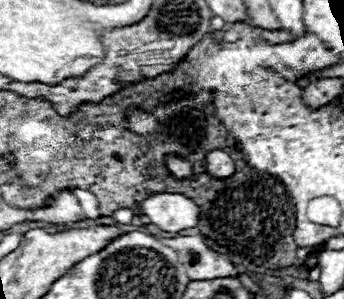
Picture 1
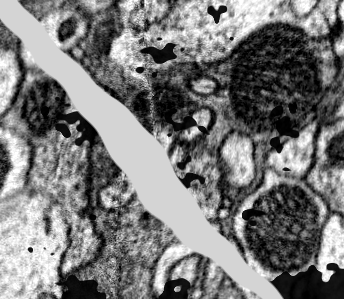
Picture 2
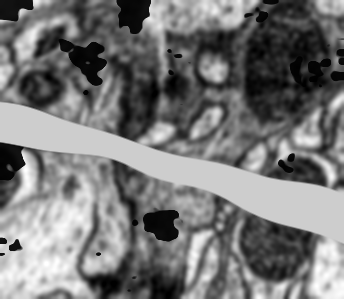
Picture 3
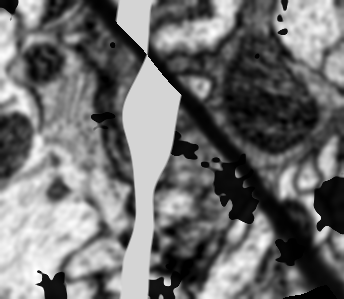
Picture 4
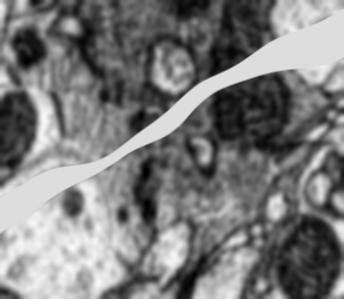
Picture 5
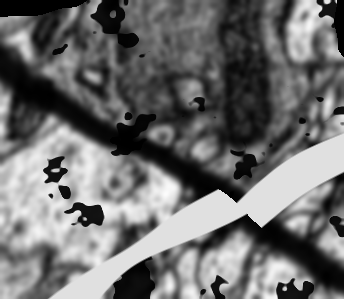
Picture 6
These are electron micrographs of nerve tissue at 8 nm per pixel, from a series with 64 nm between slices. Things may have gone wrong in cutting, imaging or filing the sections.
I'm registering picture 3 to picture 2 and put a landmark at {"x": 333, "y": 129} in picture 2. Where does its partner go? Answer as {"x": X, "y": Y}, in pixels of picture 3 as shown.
{"x": 343, "y": 109}

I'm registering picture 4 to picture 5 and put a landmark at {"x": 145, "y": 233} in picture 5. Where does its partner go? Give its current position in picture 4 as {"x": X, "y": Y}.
{"x": 126, "y": 180}

